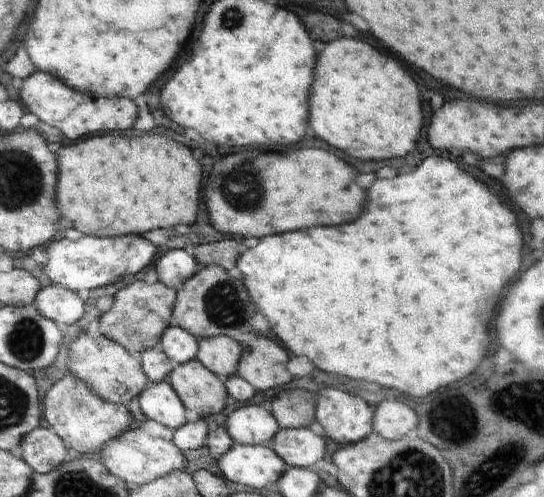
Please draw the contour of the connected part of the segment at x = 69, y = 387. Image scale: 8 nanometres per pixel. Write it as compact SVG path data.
M71 372L55 382L45 394L43 414L46 425L58 433L65 446L81 454L100 452L107 442L129 430L132 420L126 404L107 402Z

